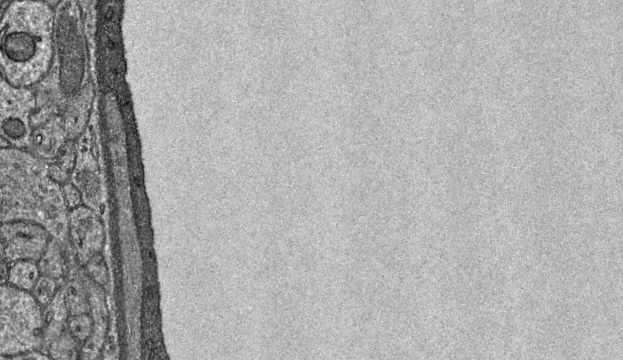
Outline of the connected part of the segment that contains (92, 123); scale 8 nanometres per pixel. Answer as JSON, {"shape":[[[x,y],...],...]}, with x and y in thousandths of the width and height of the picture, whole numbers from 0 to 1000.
{"shape":[[[149,247],[149,272],[144,292],[141,336],[130,375],[119,392],[120,442],[119,461],[111,481],[111,508],[114,508],[127,533],[130,569],[144,581],[162,619],[165,678],[161,708],[167,725],[170,753],[181,753],[177,694],[175,561],[170,469],[159,356],[157,286],[159,258],[154,258],[152,267],[152,253]]]}

